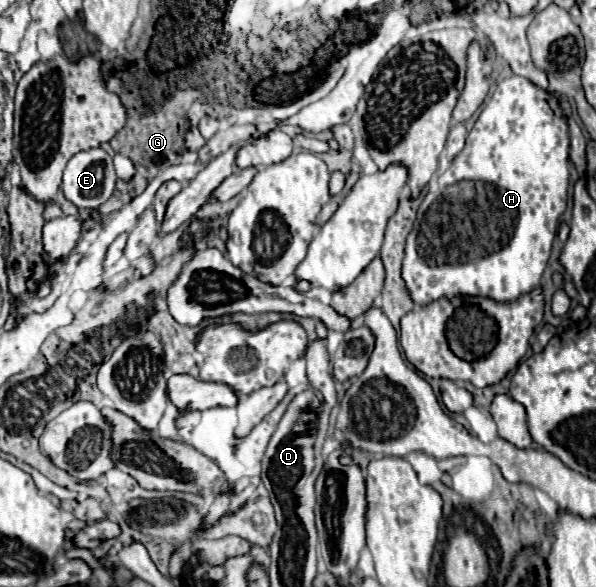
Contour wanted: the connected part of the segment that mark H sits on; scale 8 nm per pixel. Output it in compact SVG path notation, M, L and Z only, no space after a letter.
M522 76L504 78L496 86L490 100L484 104L484 110L480 112L474 128L470 130L462 152L452 160L450 168L438 176L438 190L428 192L422 200L422 204L418 206L416 224L406 240L404 262L402 262L402 280L406 282L406 290L410 292L410 298L414 300L416 306L426 306L432 300L450 298L450 296L482 296L482 298L490 298L490 300L498 300L498 302L510 302L510 300L516 300L518 296L532 292L534 288L538 288L540 276L542 276L542 272L548 264L548 258L550 258L552 242L554 242L554 236L558 230L558 218L566 210L566 194L568 194L568 184L570 184L568 150L570 150L568 124L566 124L566 118L562 116L558 100L554 98L554 108L552 108L552 96L546 90L534 86L530 80L526 80Z

